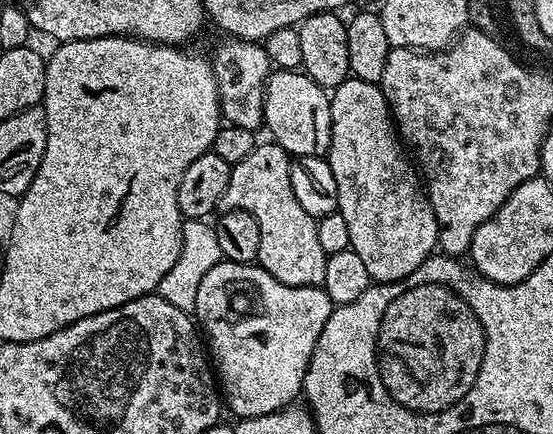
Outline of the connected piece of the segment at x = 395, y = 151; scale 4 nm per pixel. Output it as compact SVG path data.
M349 78L333 89L330 97L331 141L325 158L333 170L333 178L337 178L337 211L349 226L350 249L365 262L372 281L400 280L413 274L413 270L417 270L417 266L424 264L436 251L439 223L433 214L431 199L427 197L416 169L411 169L403 157L404 149L382 87Z

